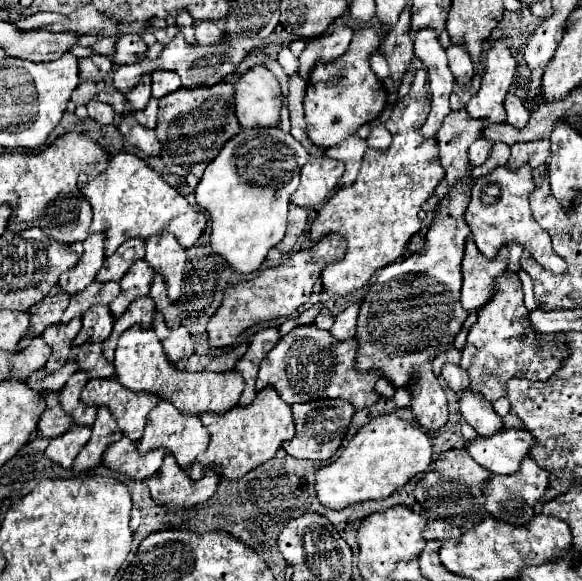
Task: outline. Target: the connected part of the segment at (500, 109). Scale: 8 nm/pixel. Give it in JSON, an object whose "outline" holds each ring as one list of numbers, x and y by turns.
{"outline":[[496,41,486,55,486,71,482,75,482,87,478,95,470,99,466,111,474,119,486,119,488,123,506,123,504,99,512,85,516,71,516,59,504,43]]}

